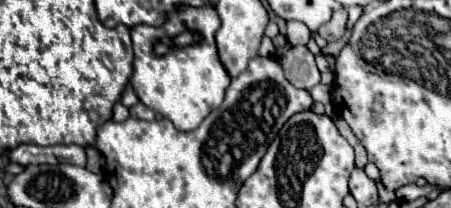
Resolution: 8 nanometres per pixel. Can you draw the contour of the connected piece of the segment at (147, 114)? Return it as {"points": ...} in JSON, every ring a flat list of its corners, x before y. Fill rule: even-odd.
{"points":[[137,103,129,111,131,111,131,117,135,117,135,119,145,119,145,121,153,121,155,119,155,113,151,109,147,109,143,103]]}

